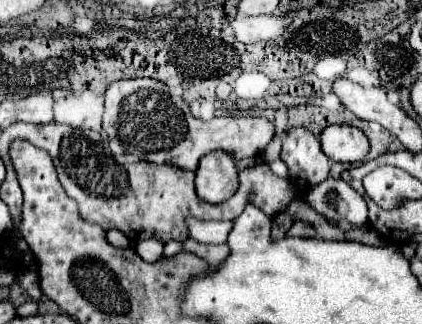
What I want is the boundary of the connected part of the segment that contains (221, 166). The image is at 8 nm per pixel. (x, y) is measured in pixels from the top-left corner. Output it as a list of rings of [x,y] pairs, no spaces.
[[[212,151],[204,155],[196,169],[196,193],[208,203],[220,203],[236,193],[236,159],[230,151]]]

